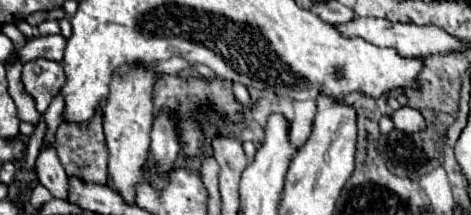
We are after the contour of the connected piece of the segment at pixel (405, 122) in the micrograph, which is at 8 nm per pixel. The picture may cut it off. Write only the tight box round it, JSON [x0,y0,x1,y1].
[391,107,425,133]

